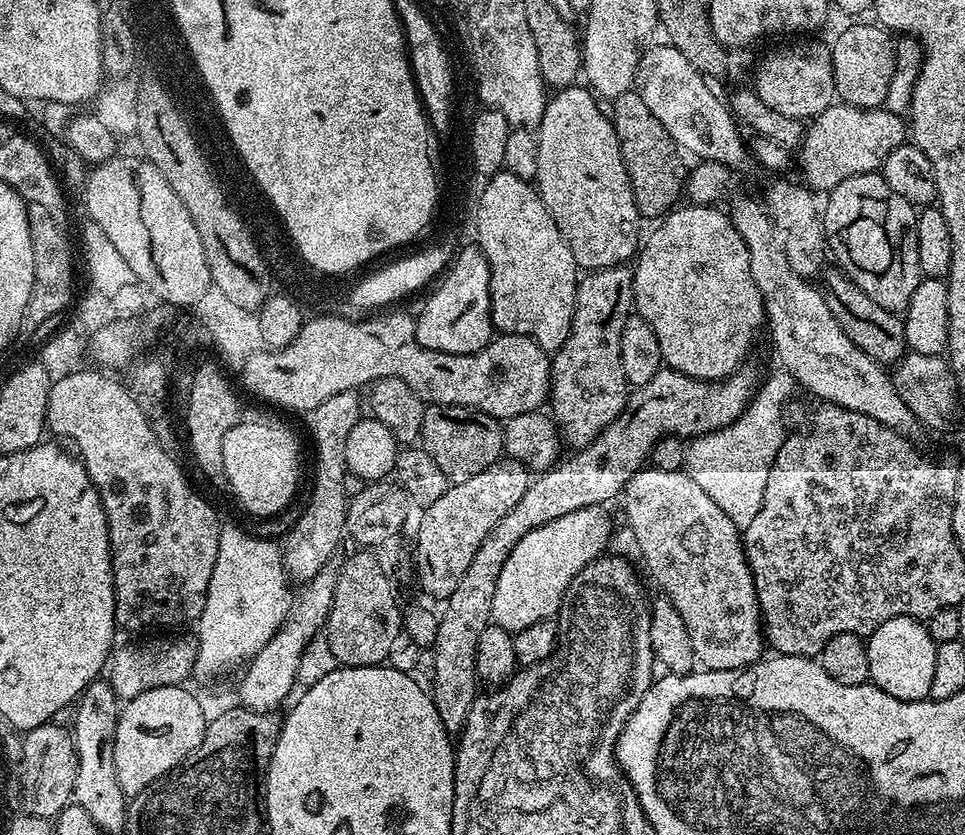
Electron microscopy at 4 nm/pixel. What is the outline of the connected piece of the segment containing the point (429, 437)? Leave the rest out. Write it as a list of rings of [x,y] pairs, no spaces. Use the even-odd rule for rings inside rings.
[[[433,404],[425,407],[419,443],[434,458],[438,470],[446,474],[449,485],[465,482],[486,470],[504,452],[504,429],[490,414],[457,404]]]

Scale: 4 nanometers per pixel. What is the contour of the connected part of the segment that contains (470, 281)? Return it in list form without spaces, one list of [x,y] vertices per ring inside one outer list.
[[[461,247],[453,255],[451,263],[446,271],[439,277],[436,289],[428,296],[428,301],[424,304],[424,309],[414,320],[414,335],[417,342],[423,348],[438,350],[446,354],[470,354],[485,348],[494,339],[494,329],[492,327],[492,303],[490,302],[490,270],[488,260],[479,247]]]

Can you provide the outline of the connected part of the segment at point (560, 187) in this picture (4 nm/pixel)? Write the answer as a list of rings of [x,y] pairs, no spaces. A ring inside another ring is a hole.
[[[576,87],[559,89],[544,107],[538,131],[535,133],[538,162],[534,187],[546,210],[550,210],[550,218],[554,218],[566,246],[570,246],[570,254],[574,254],[577,269],[613,268],[619,264],[628,264],[637,255],[642,244],[642,217],[635,204],[618,134],[609,113],[605,109],[603,112],[596,105],[597,97],[587,87]]]

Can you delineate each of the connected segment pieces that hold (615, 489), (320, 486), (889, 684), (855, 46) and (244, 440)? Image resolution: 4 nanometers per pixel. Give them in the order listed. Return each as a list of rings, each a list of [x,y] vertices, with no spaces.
[[[667,366],[661,367],[650,382],[641,384],[631,389],[626,406],[617,412],[614,422],[607,424],[586,447],[571,453],[572,457],[563,464],[557,463],[555,466],[539,473],[531,481],[526,492],[522,495],[521,501],[483,539],[477,553],[474,554],[470,566],[466,567],[466,572],[462,574],[461,581],[454,588],[454,592],[448,596],[443,605],[444,613],[441,611],[438,616],[438,634],[436,642],[430,649],[432,655],[432,688],[430,684],[430,695],[434,706],[438,710],[438,718],[442,718],[444,728],[450,734],[463,732],[470,710],[474,706],[478,695],[478,677],[476,675],[476,651],[478,642],[482,634],[488,629],[492,619],[492,595],[494,586],[498,582],[498,574],[514,546],[522,540],[524,535],[530,530],[552,522],[554,518],[562,518],[562,514],[570,514],[574,510],[583,508],[594,508],[607,505],[607,500],[612,500],[623,493],[626,482],[634,478],[634,474],[649,463],[652,451],[657,442],[663,436],[679,436],[681,438],[695,438],[705,436],[708,432],[713,432],[719,428],[730,426],[748,409],[748,403],[756,394],[758,387],[758,376],[749,366],[741,366],[732,375],[724,380],[699,380],[690,378],[686,374],[676,372]]]
[[[355,391],[334,394],[326,398],[316,408],[316,434],[310,438],[310,444],[316,447],[316,469],[312,472],[312,493],[308,501],[303,501],[300,517],[282,540],[282,567],[289,581],[297,580],[300,586],[313,580],[320,572],[329,567],[328,559],[340,544],[340,536],[345,535],[344,523],[349,498],[342,494],[342,478],[346,473],[344,466],[344,443],[346,434],[355,426]]]
[[[895,616],[890,618],[890,622],[882,622],[882,626],[867,637],[866,643],[870,654],[871,683],[890,694],[890,698],[907,701],[929,699],[937,644],[917,617]]]
[[[864,22],[849,23],[852,25],[830,44],[836,95],[846,104],[859,108],[878,108],[883,105],[894,78],[896,49],[893,37],[879,23],[860,23]]]
[[[256,420],[253,424],[241,422],[235,424],[222,442],[222,476],[228,479],[236,500],[256,518],[271,518],[281,512],[285,506],[293,503],[296,483],[300,480],[300,448],[296,445],[296,436],[280,424],[263,424]]]

